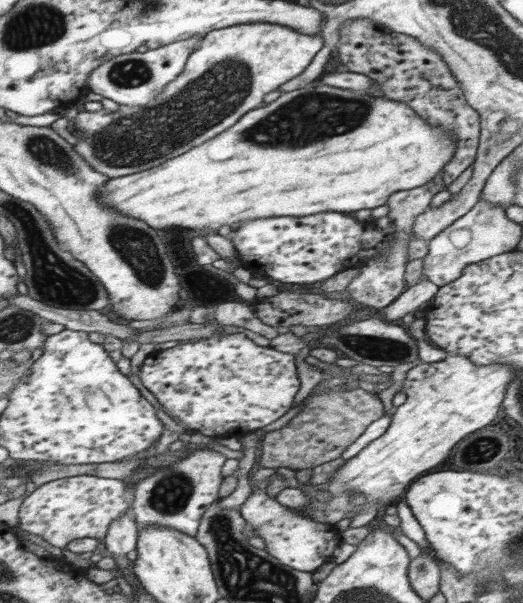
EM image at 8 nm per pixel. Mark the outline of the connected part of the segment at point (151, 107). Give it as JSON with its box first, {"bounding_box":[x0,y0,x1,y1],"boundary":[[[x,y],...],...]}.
{"bounding_box":[71,23,323,180],"boundary":[[[244,23],[213,30],[201,38],[188,56],[183,71],[147,105],[131,107],[121,104],[121,109],[115,113],[103,110],[79,112],[71,122],[72,131],[79,139],[74,147],[95,171],[103,172],[111,180],[157,167],[195,145],[209,141],[229,129],[247,111],[259,108],[264,104],[266,93],[279,89],[280,85],[303,73],[320,49],[323,49],[321,37],[305,35],[277,23]]]}

